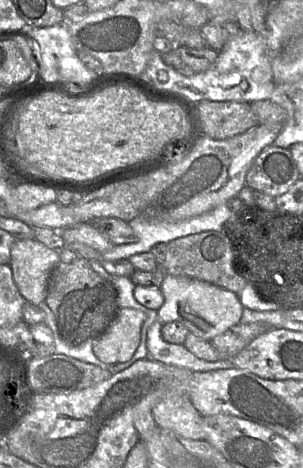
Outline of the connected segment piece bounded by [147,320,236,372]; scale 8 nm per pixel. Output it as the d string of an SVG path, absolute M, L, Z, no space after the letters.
M156 320L147 332L148 356L166 365L188 369L191 372L208 372L236 368L232 359L209 362L197 358L184 344L172 344L162 338L163 323Z

